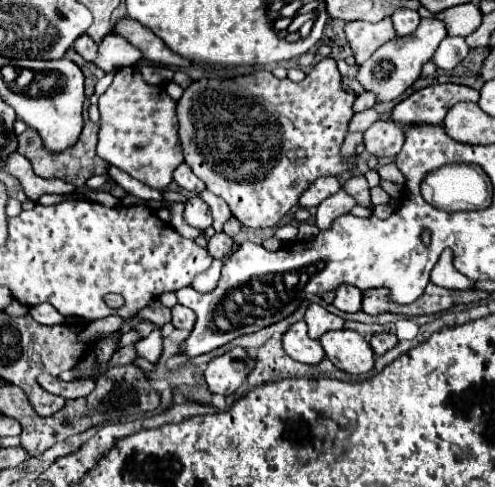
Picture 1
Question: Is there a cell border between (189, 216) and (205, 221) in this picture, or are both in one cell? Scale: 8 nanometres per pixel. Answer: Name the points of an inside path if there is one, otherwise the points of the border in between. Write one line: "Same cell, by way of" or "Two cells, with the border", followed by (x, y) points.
Same cell, by way of (197, 217)

